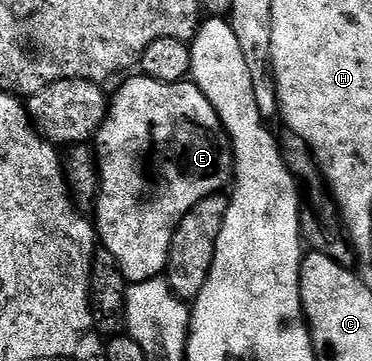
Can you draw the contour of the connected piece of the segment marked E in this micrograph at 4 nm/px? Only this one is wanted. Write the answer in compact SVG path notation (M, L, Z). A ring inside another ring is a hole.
M136 74L132 80L127 80L120 86L119 93L110 101L107 123L104 124L97 137L97 163L99 166L99 196L95 200L93 209L93 223L97 229L97 236L102 247L111 252L113 258L117 258L123 277L128 282L136 284L154 280L166 273L167 259L171 256L171 247L177 226L185 218L185 214L189 214L189 210L193 206L197 206L197 202L222 193L232 183L235 174L235 151L231 149L231 139L227 131L223 129L221 118L215 113L215 108L209 102L209 98L205 98L203 91L194 82L166 84L157 82L148 76Z

